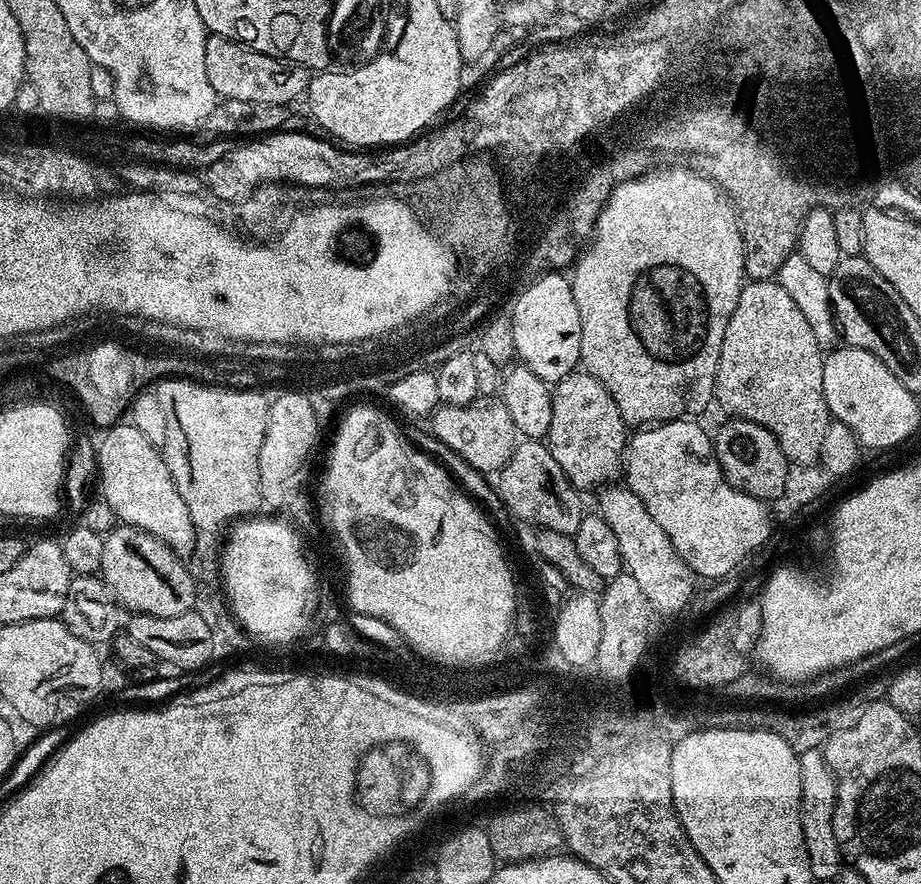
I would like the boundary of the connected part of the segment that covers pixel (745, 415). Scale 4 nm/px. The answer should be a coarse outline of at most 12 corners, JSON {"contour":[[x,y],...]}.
{"contour":[[775,279],[745,283],[715,403],[793,465],[830,423],[825,353]]}

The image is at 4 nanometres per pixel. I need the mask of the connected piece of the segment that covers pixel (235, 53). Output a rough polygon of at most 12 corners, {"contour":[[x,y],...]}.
{"contour":[[209,35],[206,78],[225,100],[288,106],[310,72]]}

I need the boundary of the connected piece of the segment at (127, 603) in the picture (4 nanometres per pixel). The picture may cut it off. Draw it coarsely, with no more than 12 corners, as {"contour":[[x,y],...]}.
{"contour":[[121,523],[104,537],[99,575],[129,613],[193,611],[184,564],[176,584],[156,564],[172,548]]}

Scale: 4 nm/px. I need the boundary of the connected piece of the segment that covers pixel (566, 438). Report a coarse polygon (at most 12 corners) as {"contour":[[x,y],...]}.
{"contour":[[589,372],[552,388],[546,443],[577,490],[619,481],[629,429]]}

